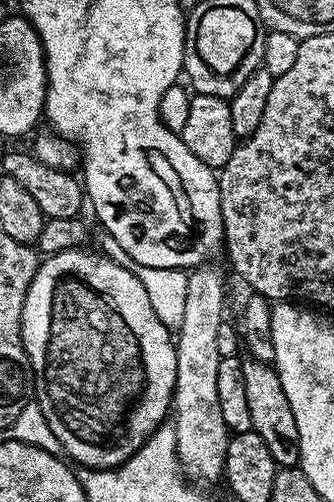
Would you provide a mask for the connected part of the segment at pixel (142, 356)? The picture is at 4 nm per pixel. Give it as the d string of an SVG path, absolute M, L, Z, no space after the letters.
M88 248L63 250L57 254L49 254L37 265L36 275L30 280L26 292L22 316L20 317L20 335L24 351L32 365L34 379L34 398L40 403L42 416L46 416L46 424L50 424L50 432L58 436L61 451L66 452L79 465L93 470L113 470L121 466L154 431L161 426L172 408L172 393L176 387L176 344L173 335L168 335L164 322L159 318L157 307L150 304L150 296L146 296L146 288L142 288L142 280L134 276L126 268L122 268L113 258L103 253L91 254Z

